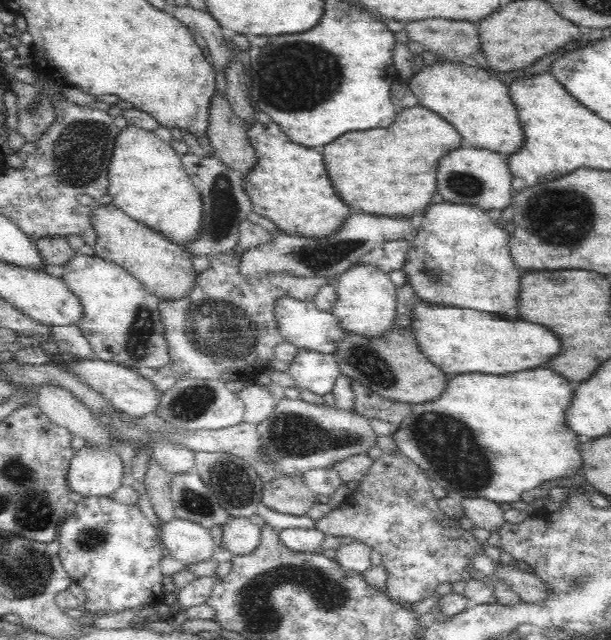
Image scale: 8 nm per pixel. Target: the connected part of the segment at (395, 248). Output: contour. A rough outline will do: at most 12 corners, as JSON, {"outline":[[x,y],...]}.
{"outline":[[399,237],[366,253],[357,263],[383,272],[403,268],[411,244]]}

